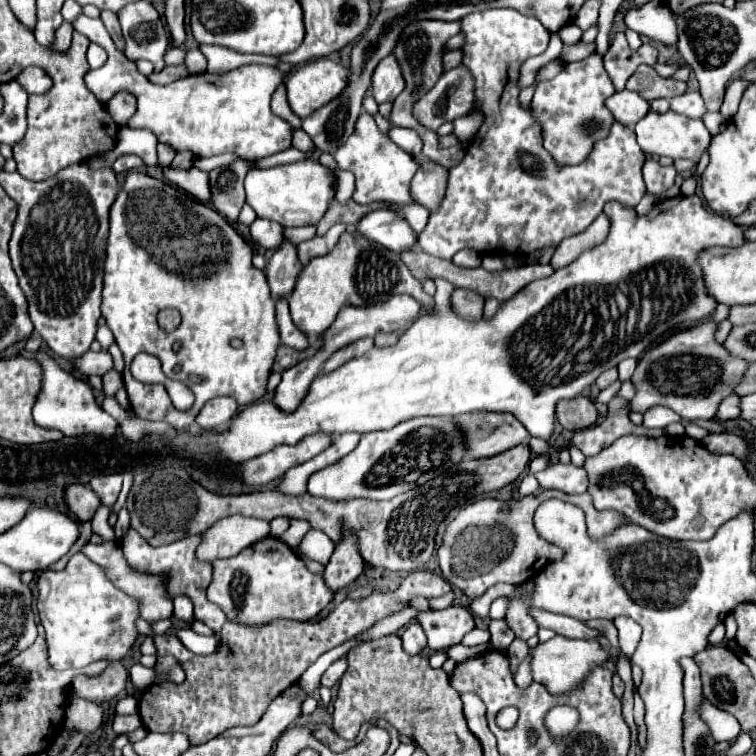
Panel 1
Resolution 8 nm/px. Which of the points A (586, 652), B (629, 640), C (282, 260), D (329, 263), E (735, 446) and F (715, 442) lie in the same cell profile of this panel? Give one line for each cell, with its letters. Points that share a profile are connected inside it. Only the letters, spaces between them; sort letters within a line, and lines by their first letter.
A
B
C
D
E F

